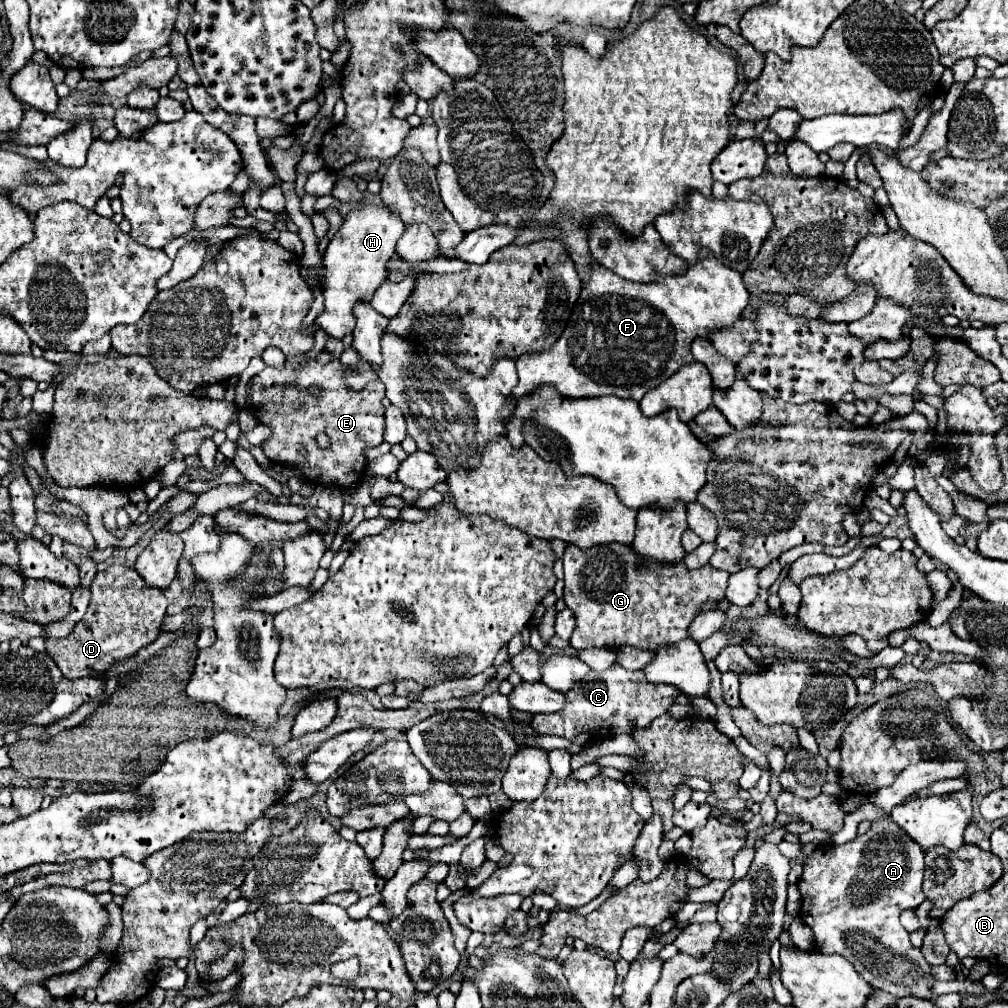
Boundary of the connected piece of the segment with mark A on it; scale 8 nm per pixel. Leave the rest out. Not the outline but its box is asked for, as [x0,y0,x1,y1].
[798,816,934,998]

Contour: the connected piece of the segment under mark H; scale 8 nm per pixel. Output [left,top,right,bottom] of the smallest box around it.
[314,204,404,340]

